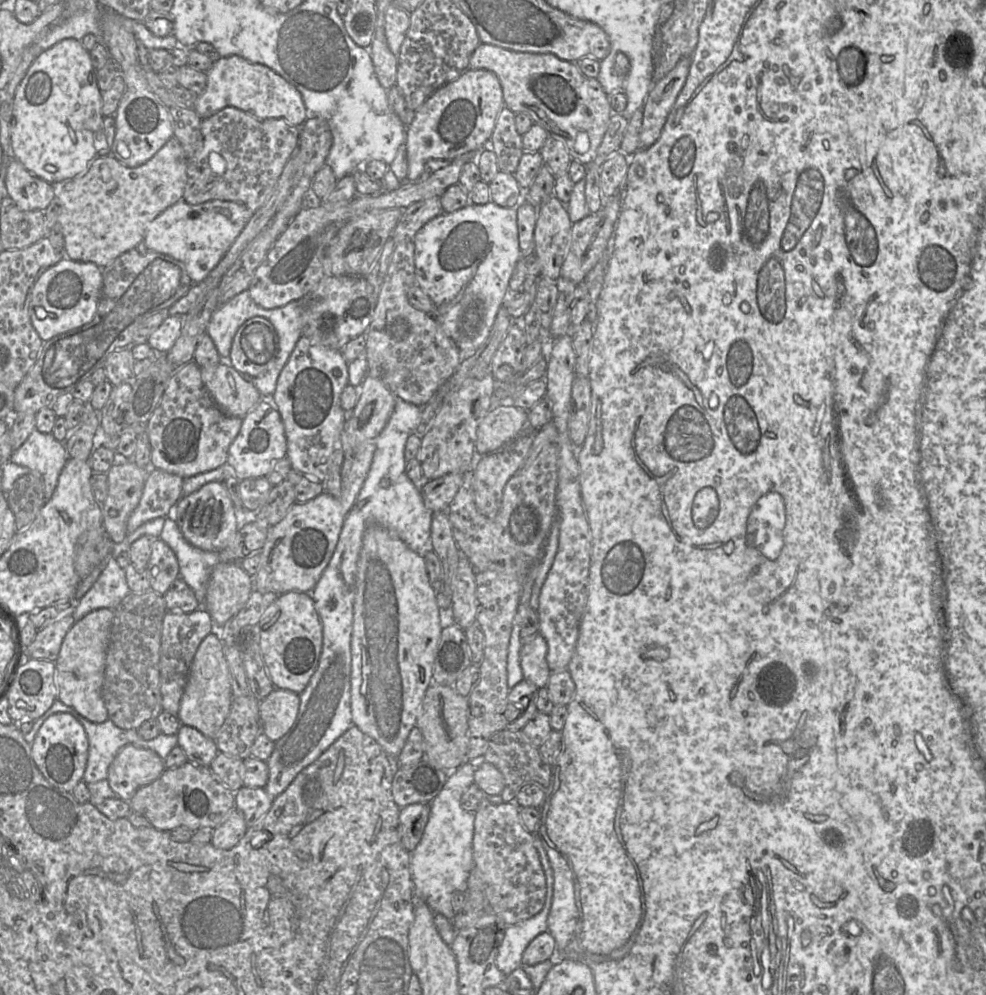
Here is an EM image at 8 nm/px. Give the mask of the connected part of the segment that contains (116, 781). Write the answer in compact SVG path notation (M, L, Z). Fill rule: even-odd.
M128 744L110 764L107 781L117 798L129 802L139 788L158 779L165 770L164 760L155 752Z

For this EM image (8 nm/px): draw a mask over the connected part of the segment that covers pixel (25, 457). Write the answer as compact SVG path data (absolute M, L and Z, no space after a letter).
M34 429L21 447L12 453L10 462L40 474L46 503L51 499L67 462L67 451L65 445L56 440L52 433L44 434Z

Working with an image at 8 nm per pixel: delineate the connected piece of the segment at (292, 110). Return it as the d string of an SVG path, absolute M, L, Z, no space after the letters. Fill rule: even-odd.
M237 55L214 57L214 63L206 75L206 88L198 95L193 107L201 119L228 106L238 108L258 119L284 119L296 127L301 127L307 119L307 109L299 91L263 64L251 63Z

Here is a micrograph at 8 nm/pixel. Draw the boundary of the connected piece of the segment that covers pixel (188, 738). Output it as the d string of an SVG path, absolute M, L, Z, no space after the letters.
M181 725L177 737L188 762L196 766L209 767L219 753L215 741L193 727Z

